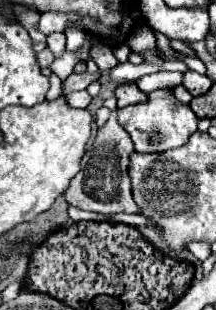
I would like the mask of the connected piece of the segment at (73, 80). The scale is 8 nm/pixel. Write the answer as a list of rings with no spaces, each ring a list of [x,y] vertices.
[[[85,71],[85,73],[81,73],[81,75],[71,73],[71,75],[63,81],[63,95],[69,95],[69,93],[79,91],[79,89],[85,89],[85,87],[87,87],[89,83],[93,83],[99,75],[101,75],[101,71],[97,71],[97,73]]]

